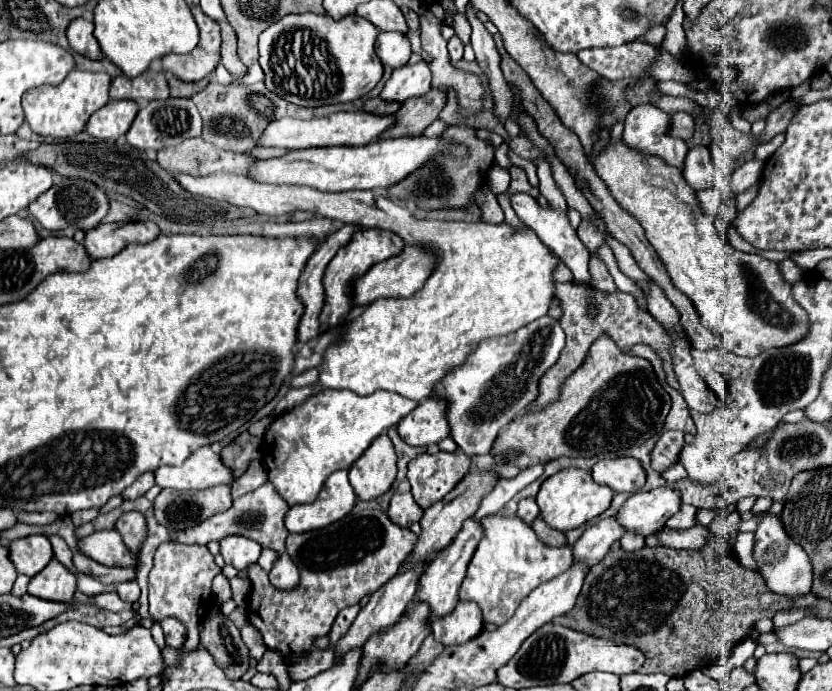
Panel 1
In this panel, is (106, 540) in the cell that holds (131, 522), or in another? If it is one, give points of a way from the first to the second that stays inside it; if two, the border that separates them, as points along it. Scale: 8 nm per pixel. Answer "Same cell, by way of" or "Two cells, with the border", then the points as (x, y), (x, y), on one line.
Two cells, with the border (114, 529), (118, 531), (118, 533), (122, 536), (122, 541), (124, 541), (126, 547), (129, 548), (130, 553), (135, 558), (138, 559)

